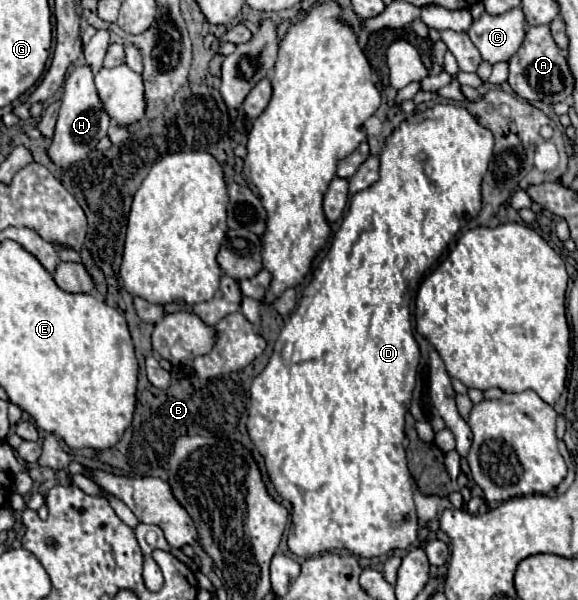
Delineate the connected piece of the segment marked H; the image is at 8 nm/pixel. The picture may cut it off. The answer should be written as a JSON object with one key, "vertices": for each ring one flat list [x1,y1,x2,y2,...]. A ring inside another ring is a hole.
{"vertices":[[87,64,85,66,77,66,69,74,61,100,63,102,61,102,61,108,59,108,57,126,55,126,51,144,47,148,47,156,61,170,69,170,73,164,85,160,95,150,95,144,101,138,107,136,107,128,109,128,111,120,107,118,107,112,103,110,103,106,99,102,99,96,95,94,93,74,91,74,91,68]]}

